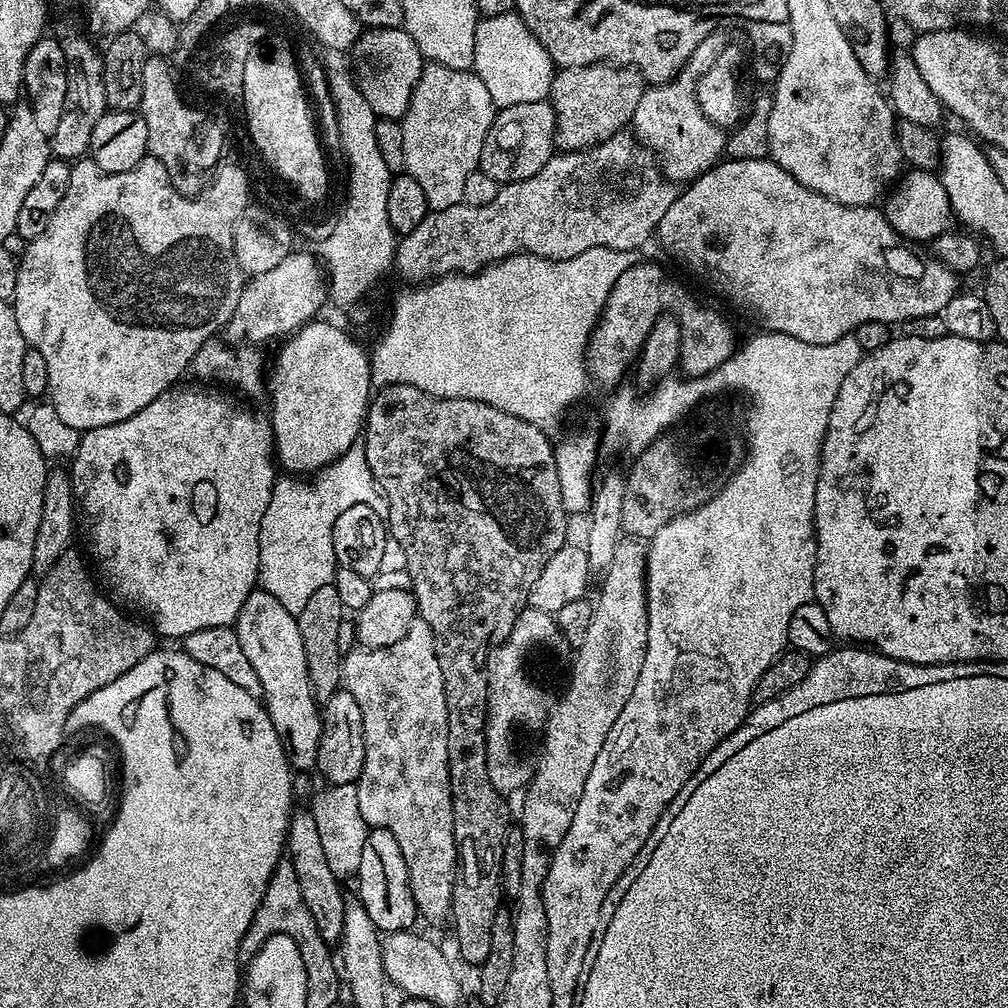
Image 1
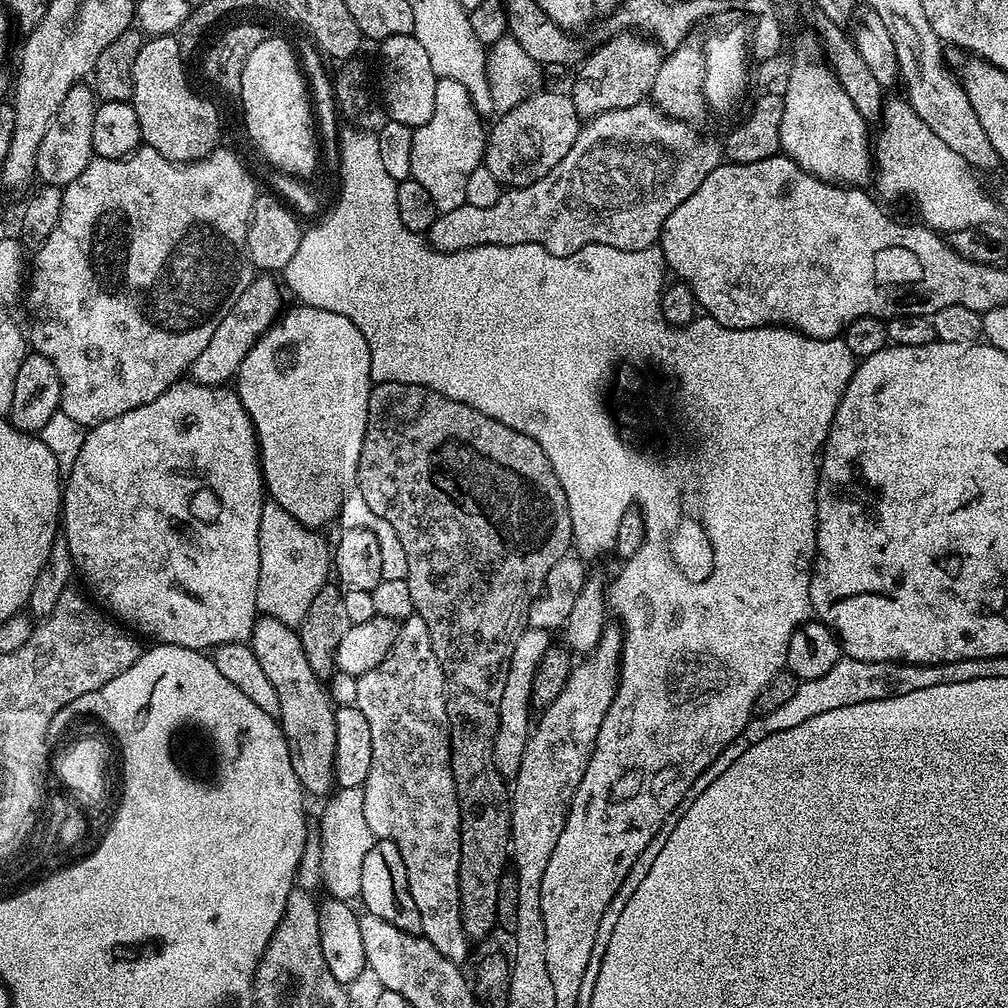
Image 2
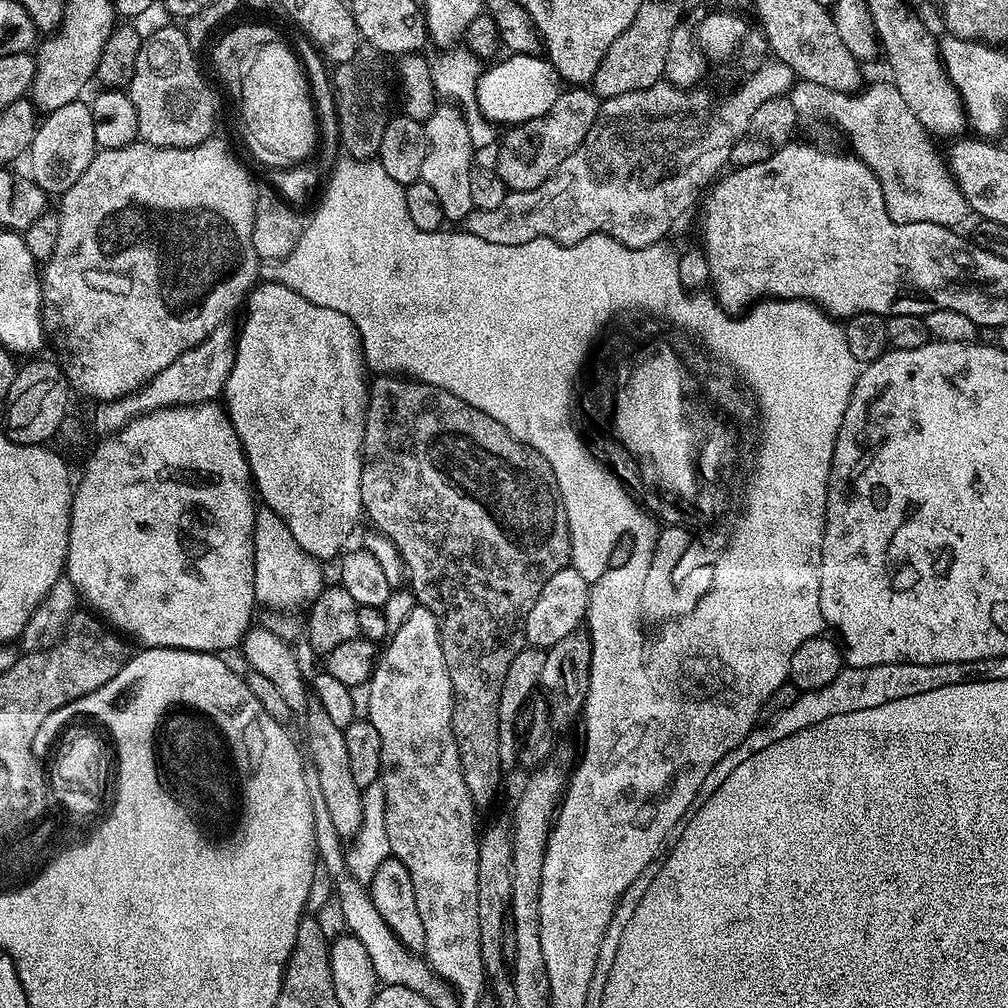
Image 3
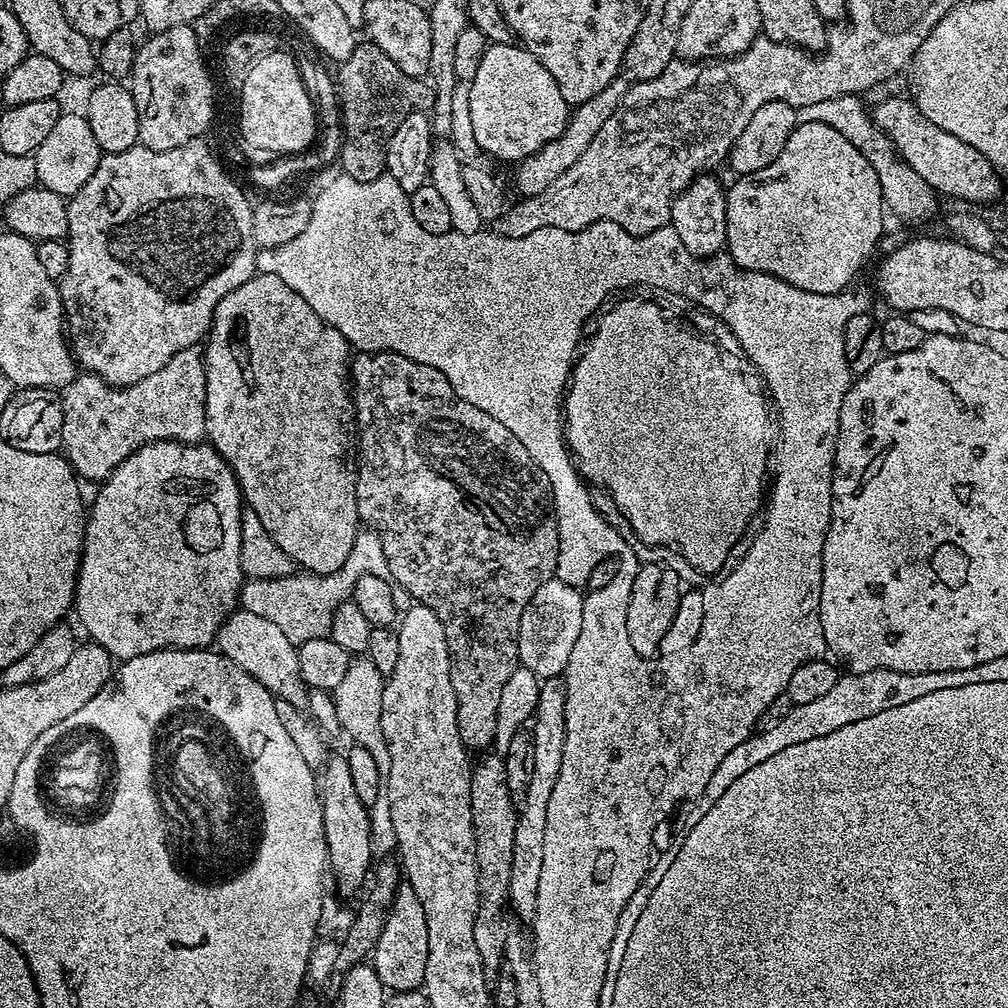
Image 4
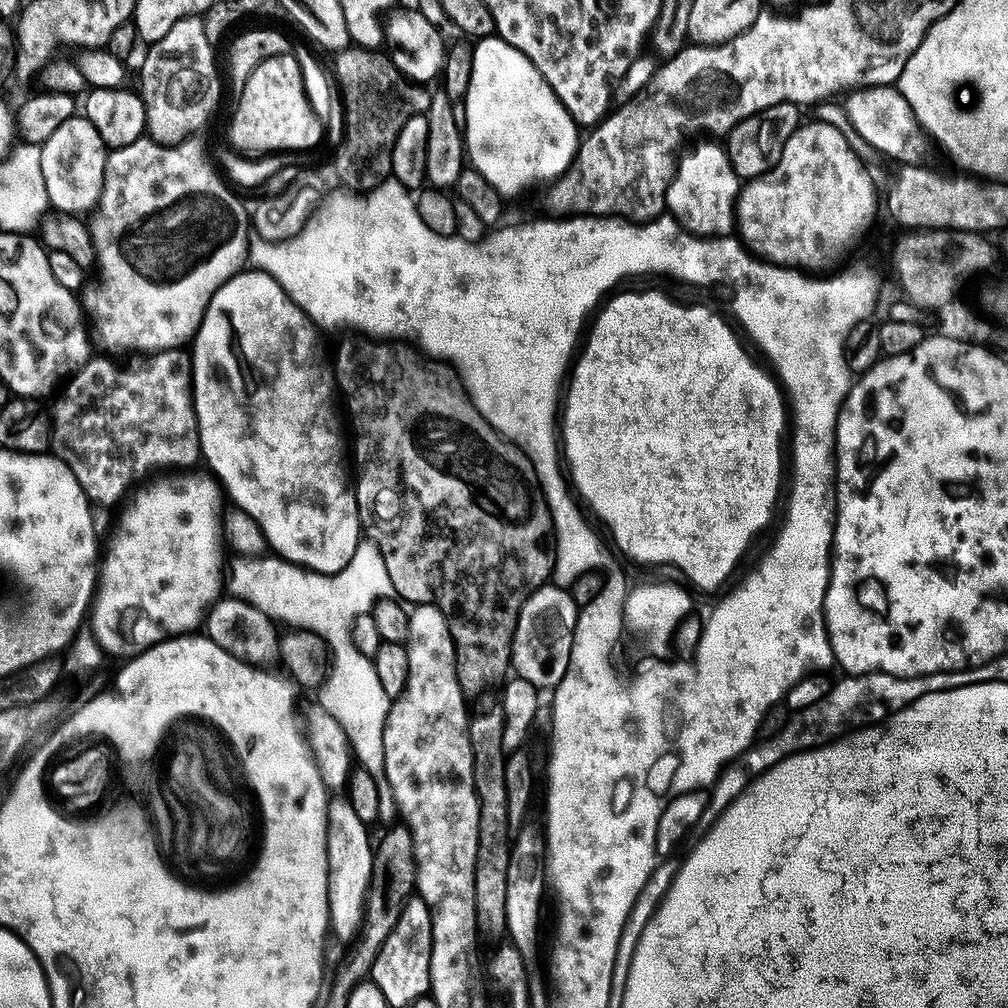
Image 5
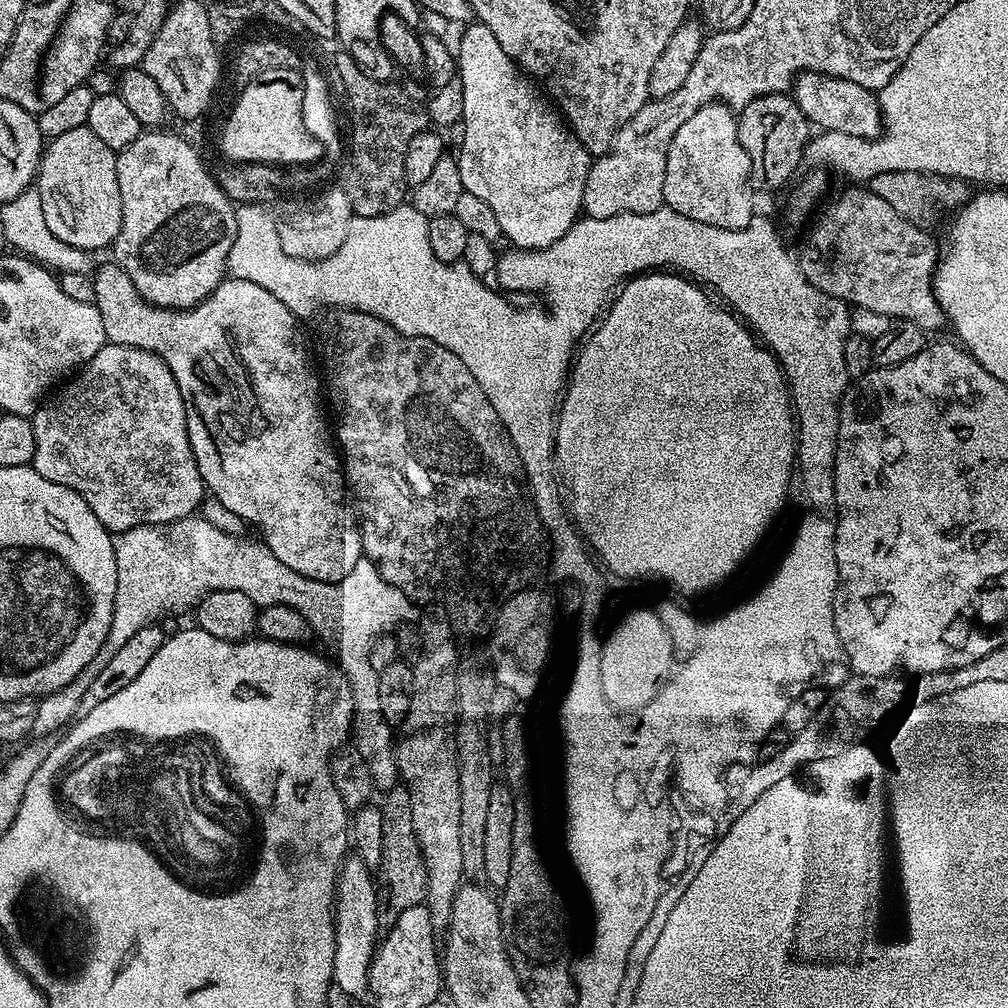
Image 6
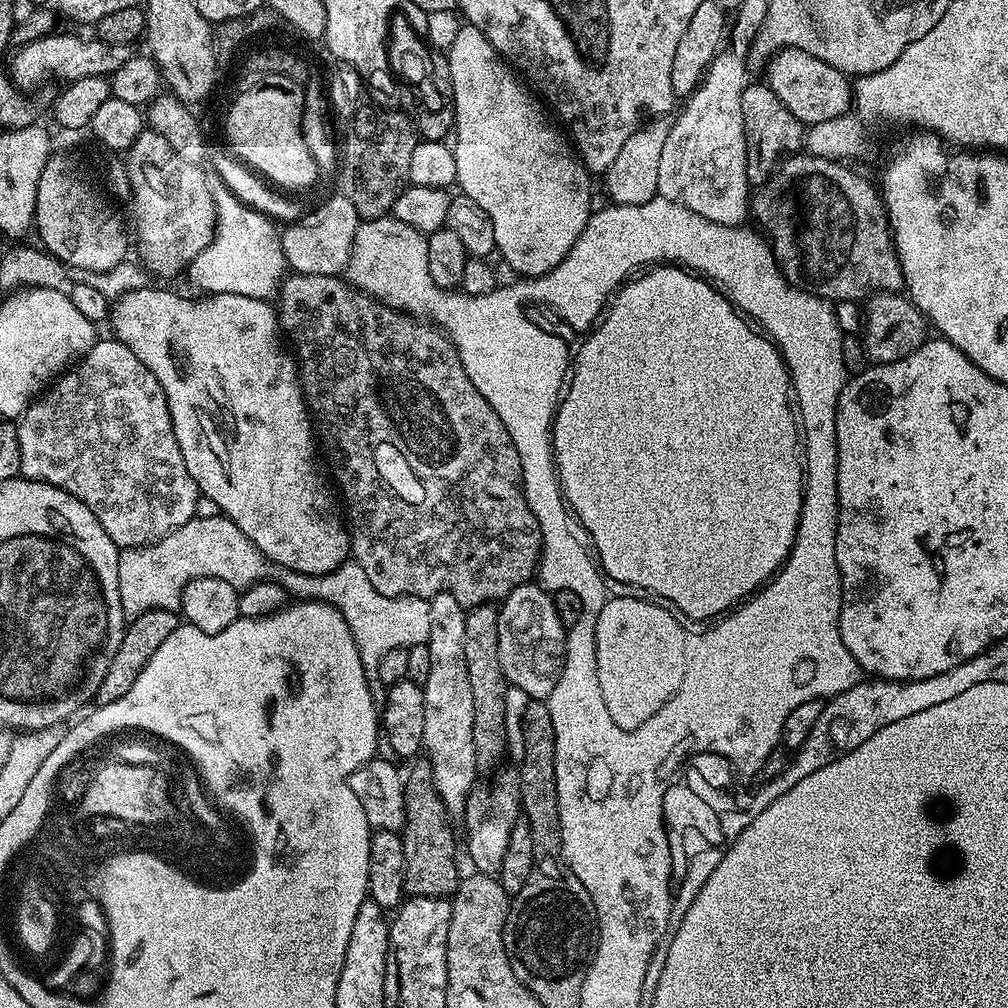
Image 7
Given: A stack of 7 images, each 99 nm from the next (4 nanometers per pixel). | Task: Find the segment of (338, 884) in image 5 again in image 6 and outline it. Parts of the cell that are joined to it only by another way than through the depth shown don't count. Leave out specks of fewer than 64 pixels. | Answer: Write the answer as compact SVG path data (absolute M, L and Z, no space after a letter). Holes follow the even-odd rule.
M352 858L347 861L342 872L342 887L338 892L338 909L336 917L336 950L334 952L334 970L332 978L335 987L341 988L348 996L365 995L368 992L368 975L370 974L372 960L376 957L378 941L381 939L380 932L380 908L382 912L382 900L376 897L376 884L372 881L373 873L367 864L359 858Z

